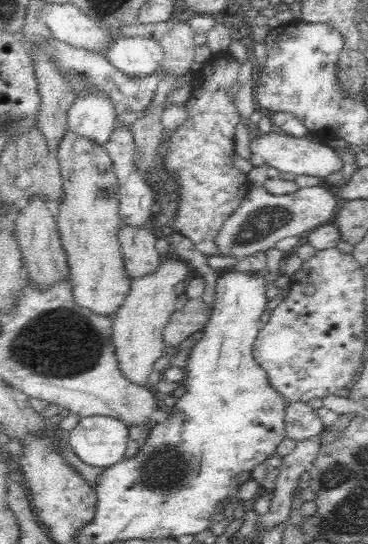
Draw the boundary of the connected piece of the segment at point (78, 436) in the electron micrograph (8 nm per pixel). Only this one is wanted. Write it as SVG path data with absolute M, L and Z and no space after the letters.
M115 417L81 418L69 435L69 445L87 465L108 468L125 458L129 427Z

